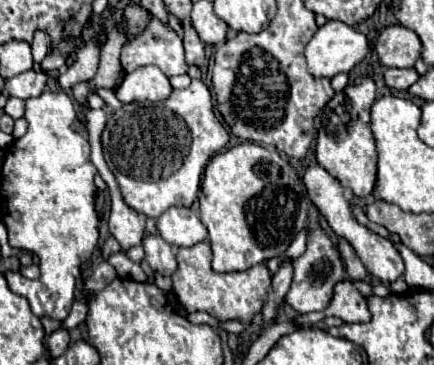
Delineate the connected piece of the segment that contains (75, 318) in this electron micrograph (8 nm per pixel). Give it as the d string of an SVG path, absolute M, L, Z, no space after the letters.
M86 299L76 301L76 303L74 303L74 307L72 307L72 313L68 315L68 319L64 319L64 321L62 321L60 329L70 331L70 329L74 329L76 325L80 325L80 323L84 321L84 317L86 317L86 311L88 311L88 303L86 303Z

